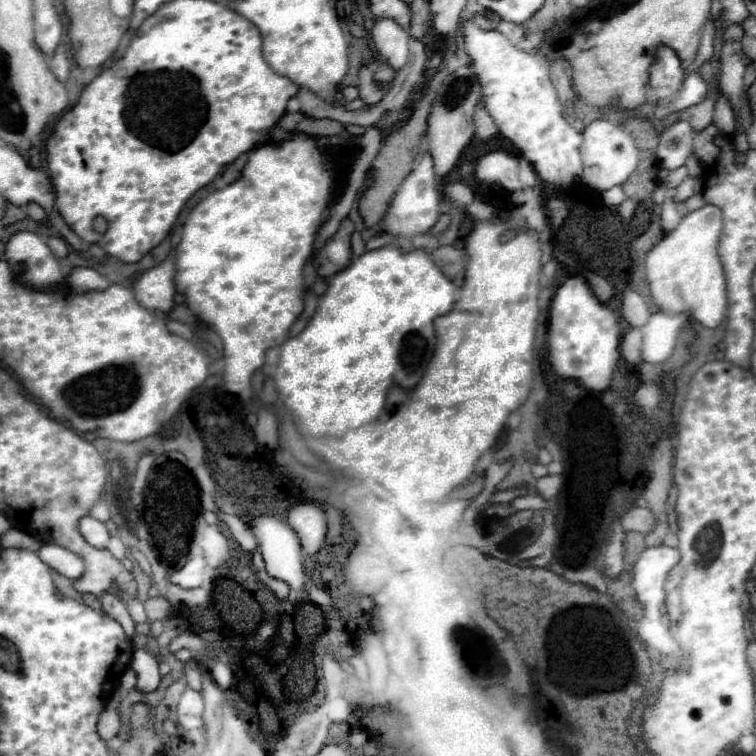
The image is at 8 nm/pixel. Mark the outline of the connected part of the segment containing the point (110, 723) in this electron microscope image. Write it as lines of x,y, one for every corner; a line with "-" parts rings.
107,705
99,717
99,723
97,723
97,733
103,741
111,739
117,735
121,727
121,719
119,719
119,711
115,705

